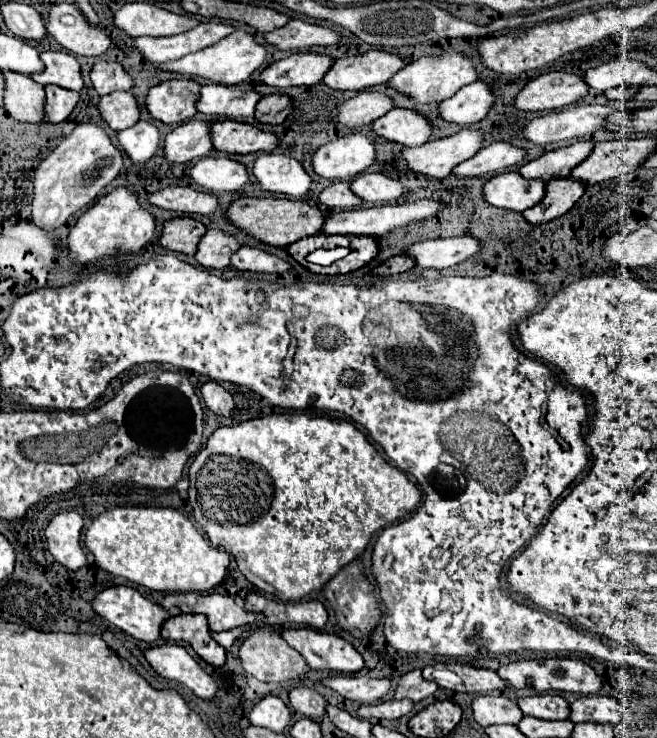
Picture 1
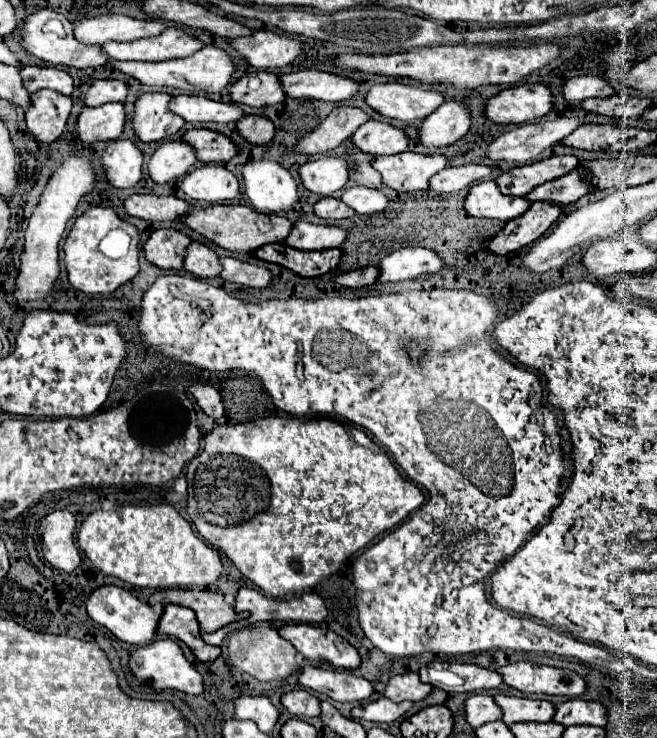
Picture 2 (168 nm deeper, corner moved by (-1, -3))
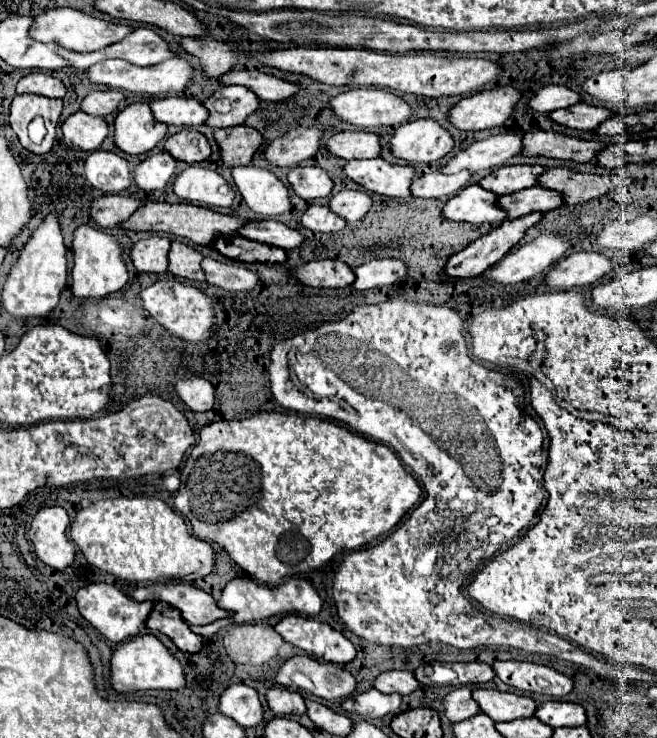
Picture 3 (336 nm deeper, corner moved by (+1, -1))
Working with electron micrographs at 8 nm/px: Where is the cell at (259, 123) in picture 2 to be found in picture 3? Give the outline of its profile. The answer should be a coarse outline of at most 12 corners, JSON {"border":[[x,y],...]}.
{"border":[[246,125],[216,129],[222,161],[248,165],[262,135]]}

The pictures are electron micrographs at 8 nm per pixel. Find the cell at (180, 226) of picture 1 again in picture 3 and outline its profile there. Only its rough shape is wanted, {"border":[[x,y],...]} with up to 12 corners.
{"border":[[146,237],[132,247],[138,271],[168,271],[168,237]]}

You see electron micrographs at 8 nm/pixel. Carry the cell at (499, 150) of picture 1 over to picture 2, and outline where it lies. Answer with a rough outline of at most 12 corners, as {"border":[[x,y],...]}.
{"border":[[490,165],[446,167],[430,179],[434,193],[458,193],[492,173]]}

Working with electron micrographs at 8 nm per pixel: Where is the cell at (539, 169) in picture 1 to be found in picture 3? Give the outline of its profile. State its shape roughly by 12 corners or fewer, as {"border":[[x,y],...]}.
{"border":[[512,165],[488,173],[480,185],[496,195],[538,185],[546,169]]}

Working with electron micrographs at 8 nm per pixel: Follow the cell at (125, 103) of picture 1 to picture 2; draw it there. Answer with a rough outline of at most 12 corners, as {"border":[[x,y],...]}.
{"border":[[124,105],[84,107],[78,139],[112,141],[124,129]]}

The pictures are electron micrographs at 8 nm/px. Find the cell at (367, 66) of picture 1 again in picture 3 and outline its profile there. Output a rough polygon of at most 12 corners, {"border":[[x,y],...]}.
{"border":[[258,69],[230,71],[222,83],[244,85],[264,101],[284,101],[302,87]]}

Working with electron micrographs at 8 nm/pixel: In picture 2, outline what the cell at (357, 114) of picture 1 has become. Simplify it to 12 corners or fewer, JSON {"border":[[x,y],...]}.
{"border":[[336,107],[294,143],[302,155],[328,153],[370,117]]}

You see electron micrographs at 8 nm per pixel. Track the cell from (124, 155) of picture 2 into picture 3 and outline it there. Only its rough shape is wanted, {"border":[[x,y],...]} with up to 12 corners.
{"border":[[92,151],[86,179],[104,193],[132,185],[130,163],[114,151]]}

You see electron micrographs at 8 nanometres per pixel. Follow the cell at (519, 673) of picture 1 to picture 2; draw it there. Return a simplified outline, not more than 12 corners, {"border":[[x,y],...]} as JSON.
{"border":[[510,663],[498,669],[522,693],[578,697],[584,679],[568,669]]}

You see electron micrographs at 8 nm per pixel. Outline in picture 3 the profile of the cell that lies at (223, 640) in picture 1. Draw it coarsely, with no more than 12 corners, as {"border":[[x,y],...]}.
{"border":[[232,579],[218,601],[230,619],[192,627],[204,639],[232,623],[272,615],[318,615],[306,579],[276,587]]}

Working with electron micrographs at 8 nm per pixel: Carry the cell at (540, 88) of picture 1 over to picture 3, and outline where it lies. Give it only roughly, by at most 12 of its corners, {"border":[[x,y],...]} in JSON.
{"border":[[512,85],[462,99],[450,111],[458,129],[504,125],[522,93]]}

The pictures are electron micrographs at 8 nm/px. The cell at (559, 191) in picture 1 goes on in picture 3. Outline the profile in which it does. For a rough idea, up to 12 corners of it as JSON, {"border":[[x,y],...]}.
{"border":[[544,213],[506,219],[452,255],[450,277],[496,265]]}

